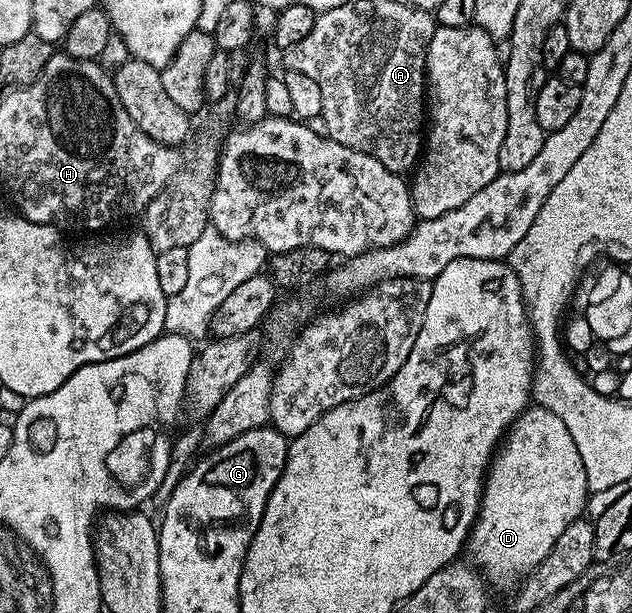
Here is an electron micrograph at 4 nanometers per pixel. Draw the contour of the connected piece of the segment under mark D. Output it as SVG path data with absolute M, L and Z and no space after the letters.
M542 405L525 408L489 462L489 472L485 474L485 485L481 488L481 506L467 542L468 560L494 590L512 590L547 559L551 547L555 547L555 539L579 520L584 514L581 512L585 509L585 500L590 497L583 461L579 459L575 441L563 421Z

